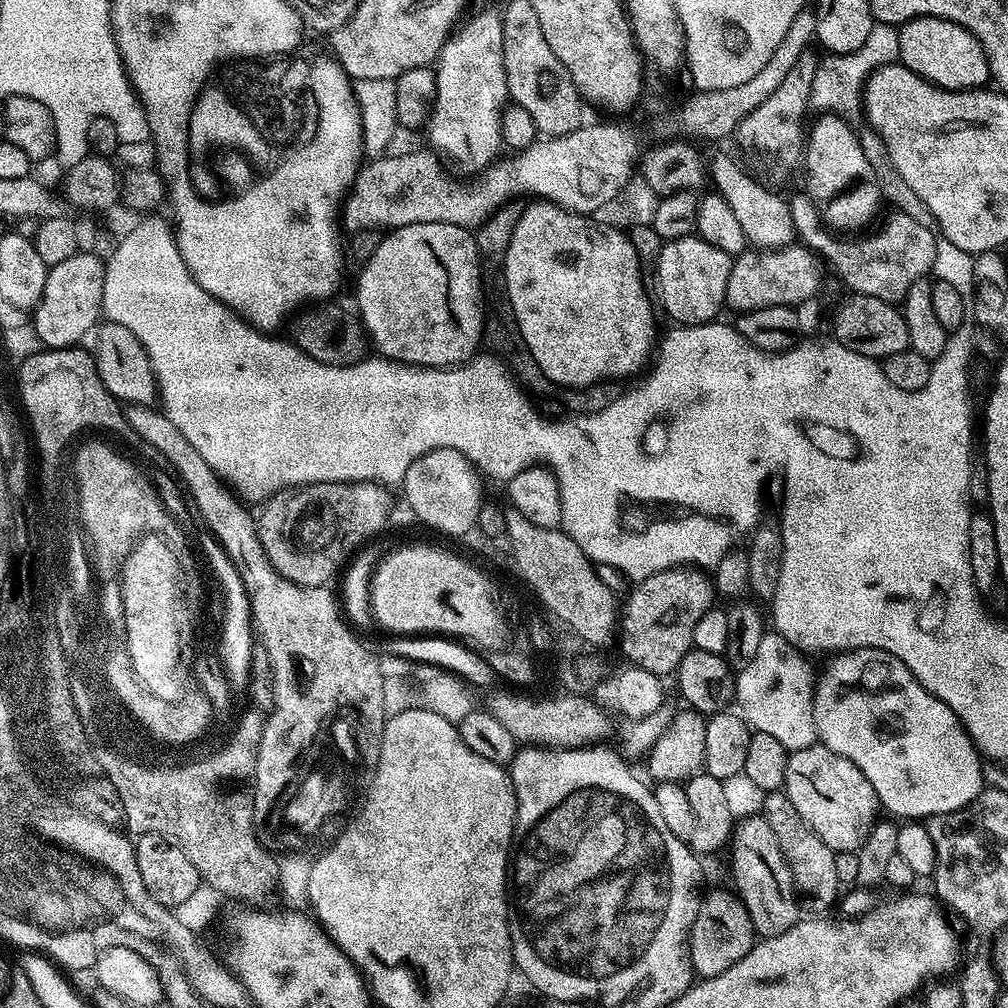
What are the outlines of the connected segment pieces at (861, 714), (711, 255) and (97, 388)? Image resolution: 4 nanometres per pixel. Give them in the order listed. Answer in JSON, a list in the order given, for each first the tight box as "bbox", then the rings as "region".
[{"bbox":[812,648,986,822],"region":[[[854,648],[837,656],[840,656],[837,660],[829,662],[828,669],[824,672],[824,677],[821,675],[815,681],[812,704],[819,743],[830,750],[834,750],[834,754],[838,754],[842,758],[854,762],[854,766],[858,766],[858,770],[862,770],[862,774],[866,774],[866,778],[874,786],[874,794],[876,795],[879,807],[883,811],[885,808],[886,811],[893,812],[893,814],[888,813],[893,817],[904,816],[900,818],[908,822],[916,822],[921,818],[946,814],[959,808],[967,808],[972,799],[978,793],[984,791],[986,781],[984,781],[984,772],[980,769],[980,760],[982,761],[981,753],[976,751],[973,737],[969,736],[968,730],[961,722],[958,713],[953,710],[950,704],[942,702],[934,694],[930,694],[928,689],[921,686],[920,680],[914,678],[914,674],[898,657],[890,654],[883,648]]]},{"bbox":[656,234,733,326],"region":[[[695,234],[665,243],[656,267],[656,282],[669,318],[676,320],[672,322],[680,326],[711,324],[719,317],[720,307],[726,304],[726,282],[730,282],[733,259]]]},{"bbox":[18,346,121,458],"region":[[[80,346],[50,348],[28,357],[22,362],[24,373],[18,376],[20,402],[22,412],[28,415],[28,420],[32,423],[30,432],[41,457],[51,458],[54,454],[63,453],[67,444],[71,442],[72,436],[78,435],[83,428],[100,428],[103,424],[114,423],[119,416],[121,419],[121,405],[116,397],[110,394],[110,390],[106,390],[106,386],[98,374],[95,355],[91,351],[83,352],[82,349],[83,347]]]}]

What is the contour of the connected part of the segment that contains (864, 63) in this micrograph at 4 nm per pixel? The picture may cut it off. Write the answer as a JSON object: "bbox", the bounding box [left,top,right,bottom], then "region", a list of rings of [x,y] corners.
{"bbox":[811,23,900,124],"region":[[[873,23],[869,37],[857,52],[832,54],[823,59],[814,74],[811,107],[820,112],[838,115],[850,124],[862,116],[863,91],[868,79],[879,68],[895,63],[900,57],[898,50],[899,29],[895,25]]]}

